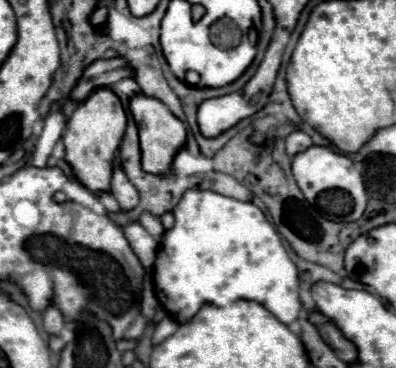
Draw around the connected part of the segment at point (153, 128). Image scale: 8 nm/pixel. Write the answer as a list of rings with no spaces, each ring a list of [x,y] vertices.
[[[138,94],[130,100],[132,116],[140,130],[140,148],[142,148],[142,168],[148,174],[166,174],[174,162],[174,156],[178,150],[186,144],[186,126],[156,98],[146,98],[144,94]]]

